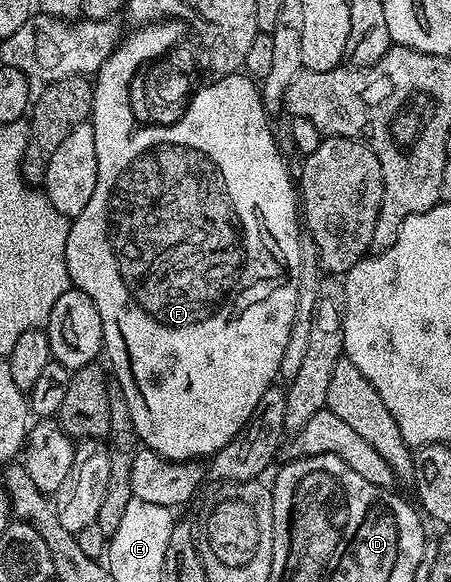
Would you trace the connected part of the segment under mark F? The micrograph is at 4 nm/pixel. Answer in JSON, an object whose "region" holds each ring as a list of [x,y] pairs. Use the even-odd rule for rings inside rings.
{"region":[[[129,36],[117,46],[95,75],[91,123],[95,132],[95,156],[98,157],[98,183],[86,208],[70,221],[65,259],[70,283],[76,289],[87,292],[87,296],[95,300],[95,308],[99,308],[105,341],[103,354],[106,359],[109,357],[108,365],[116,385],[123,388],[140,445],[155,451],[168,462],[191,462],[212,456],[225,447],[249,423],[255,404],[259,404],[259,396],[263,396],[267,387],[274,385],[281,373],[283,348],[287,348],[287,336],[291,336],[301,275],[303,230],[299,225],[299,194],[277,151],[277,142],[269,127],[271,118],[261,103],[261,92],[254,79],[235,72],[229,82],[221,82],[221,86],[205,90],[205,94],[193,102],[189,118],[173,130],[137,130],[137,126],[133,126],[133,118],[129,118],[129,106],[125,106],[125,82],[129,82],[129,73],[137,61],[139,40]]]}

